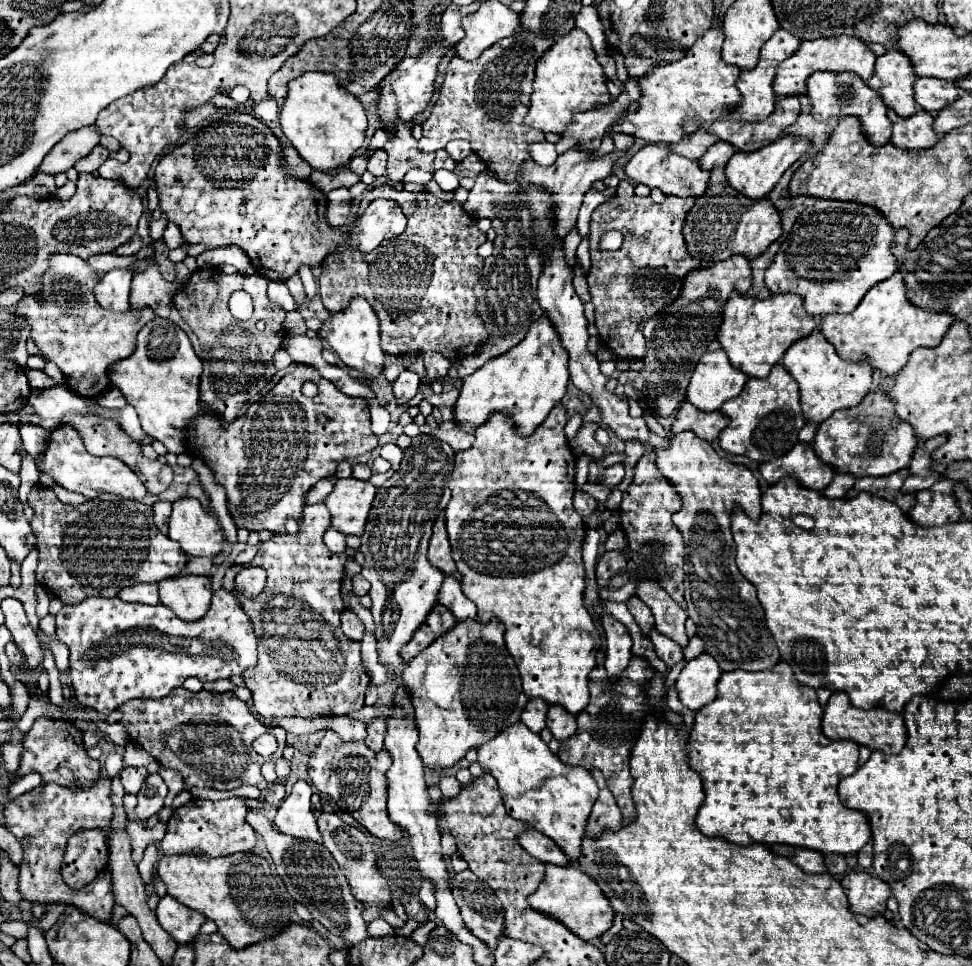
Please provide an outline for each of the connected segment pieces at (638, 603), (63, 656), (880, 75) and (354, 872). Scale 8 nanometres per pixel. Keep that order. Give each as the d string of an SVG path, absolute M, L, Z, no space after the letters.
M632 596L632 598L626 602L626 606L628 606L630 614L634 616L636 624L638 624L638 626L642 628L642 632L648 636L648 630L654 628L654 616L652 616L650 608L648 608L638 596Z
M41 630L38 633L40 640L52 651L54 655L54 662L56 662L56 668L60 672L66 672L69 668L69 650L68 647L59 641L57 638L47 637Z
M890 50L884 56L876 58L876 66L874 66L874 76L866 82L876 94L880 94L882 102L886 104L886 108L894 110L898 116L908 118L916 112L916 102L914 102L914 90L912 84L916 82L916 74L912 70L910 60L900 54L900 50Z
M324 814L320 818L322 820L318 820L318 828L320 828L320 834L324 838L324 846L330 850L330 854L334 856L334 860L342 868L342 872L352 888L352 894L364 906L364 912L362 912L364 922L384 918L388 924L392 924L392 928L404 926L404 922L394 914L394 910L388 910L388 908L392 908L392 892L390 892L388 880L382 878L382 874L376 868L376 856L372 852L372 846L368 844L366 834L360 832L358 828L344 824L336 814Z

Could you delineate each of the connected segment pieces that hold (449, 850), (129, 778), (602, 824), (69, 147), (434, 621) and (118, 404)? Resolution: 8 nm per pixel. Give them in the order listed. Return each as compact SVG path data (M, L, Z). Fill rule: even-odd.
M442 830L442 854L452 856L456 852L456 840L450 834L450 830Z
M124 768L122 774L120 774L122 784L124 784L128 794L138 794L138 790L144 784L146 776L148 776L146 768Z
M592 772L594 780L598 782L598 788L600 788L600 796L592 808L592 814L590 814L590 820L588 820L588 826L586 826L586 834L590 838L596 838L608 828L608 830L620 830L622 828L622 814L620 814L620 808L612 796L612 792L608 790L606 782L604 782L604 776L602 772Z
M86 126L76 132L70 132L68 136L64 136L64 140L60 140L60 144L56 144L56 148L52 148L46 160L42 160L40 172L52 176L66 172L80 158L88 156L98 142L100 142L100 134L96 132L94 126Z
M436 604L432 614L426 618L426 622L416 630L412 640L402 648L402 658L410 662L414 656L418 656L418 652L428 648L436 638L452 630L454 624L456 624L456 618L452 616L452 612L448 612L448 608L444 608L442 604Z
M116 386L106 388L106 392L100 394L98 400L100 400L100 404L102 404L104 408L124 408L124 406L126 406L126 400L124 400L122 392L120 392Z

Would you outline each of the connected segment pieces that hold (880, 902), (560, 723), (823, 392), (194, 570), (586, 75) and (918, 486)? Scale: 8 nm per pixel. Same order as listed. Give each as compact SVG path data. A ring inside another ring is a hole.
M848 872L842 878L844 892L848 896L848 908L862 916L876 916L886 910L890 888L884 880L868 872Z
M550 706L546 716L546 728L556 740L566 740L576 732L576 718L568 714L562 706Z
M812 332L808 338L794 342L782 358L782 366L798 382L800 404L806 422L820 424L840 408L852 408L874 390L874 368L868 362L846 362L840 360L834 346L820 334Z
M198 558L198 560L188 560L184 574L194 574L194 576L208 576L212 570L214 562L210 558Z
M574 28L568 36L558 38L538 60L534 90L530 96L530 108L524 118L524 124L542 132L564 132L576 112L594 110L596 106L600 108L610 102L610 94L604 80L606 76L596 60L590 38L580 28Z
M934 436L922 444L916 446L912 462L910 462L910 476L906 478L902 492L904 494L916 494L920 490L928 490L932 484L936 484L942 476L930 470L930 454L946 442L946 436Z

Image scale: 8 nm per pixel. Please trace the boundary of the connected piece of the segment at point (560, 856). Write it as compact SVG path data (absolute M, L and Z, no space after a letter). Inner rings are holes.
M526 828L526 830L518 832L518 840L534 858L540 858L542 862L556 864L556 866L570 864L568 858L564 858L564 852L560 852L558 846L552 840L548 840L548 836L538 834L534 828Z

